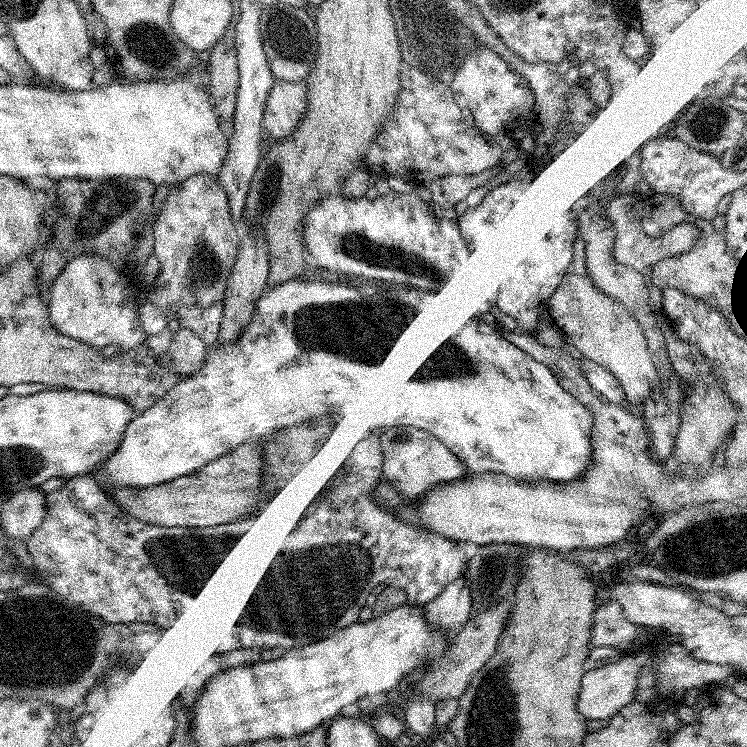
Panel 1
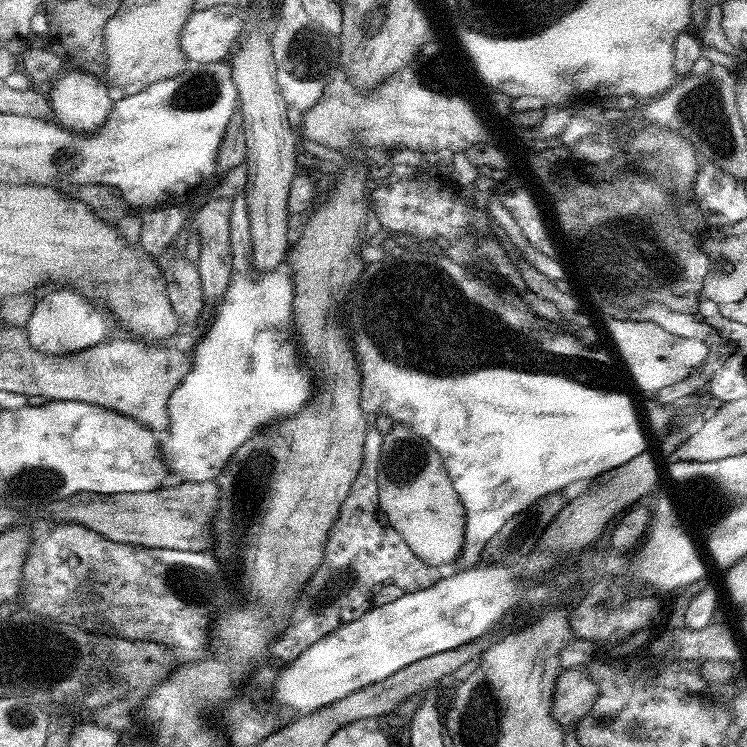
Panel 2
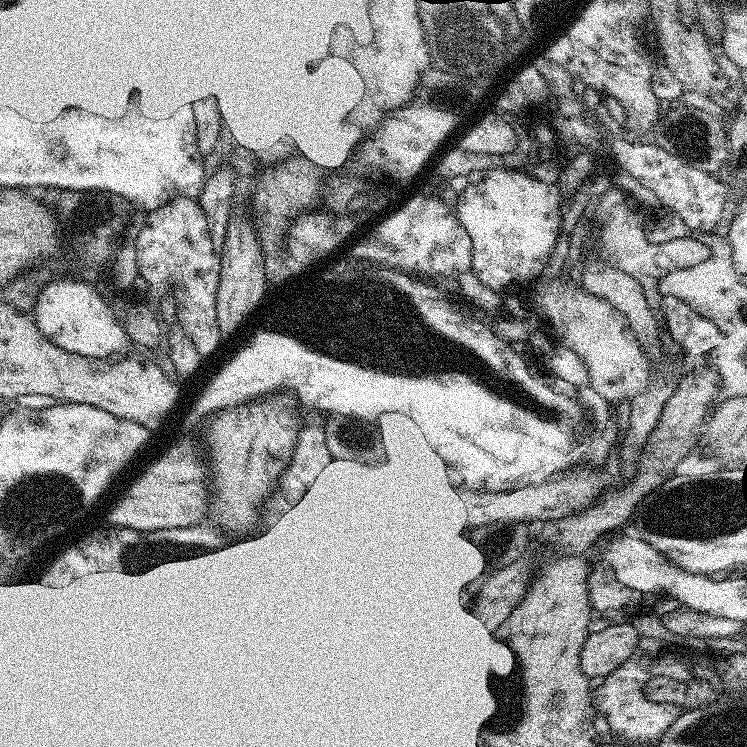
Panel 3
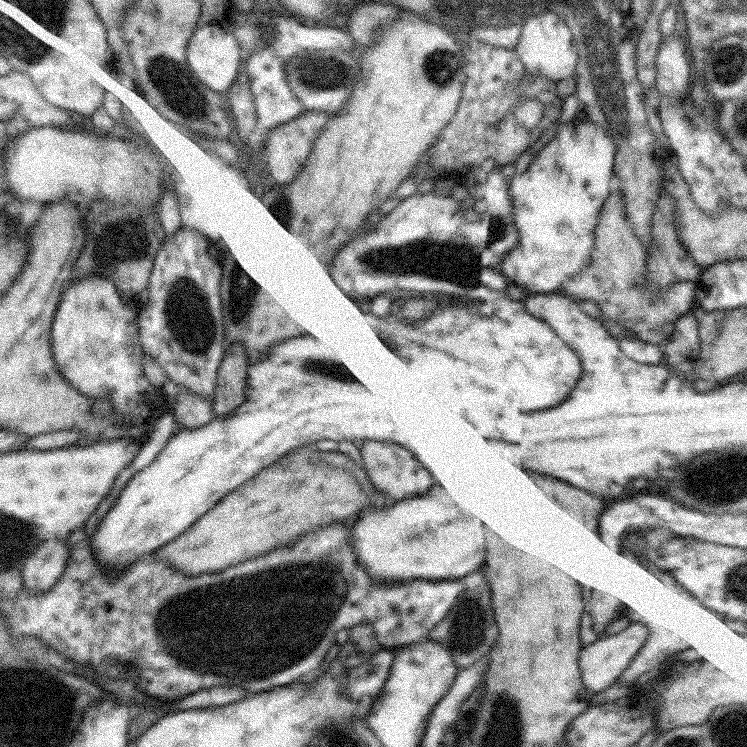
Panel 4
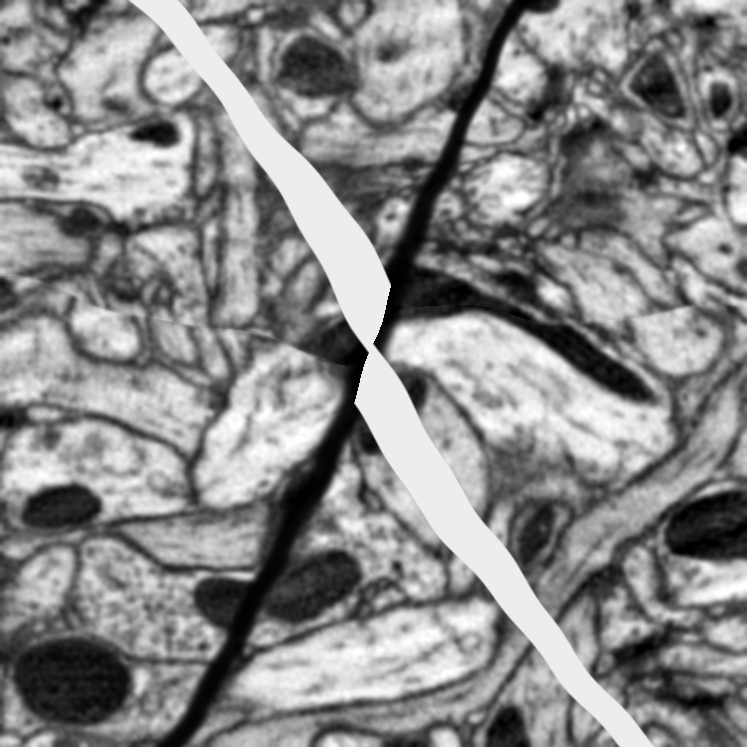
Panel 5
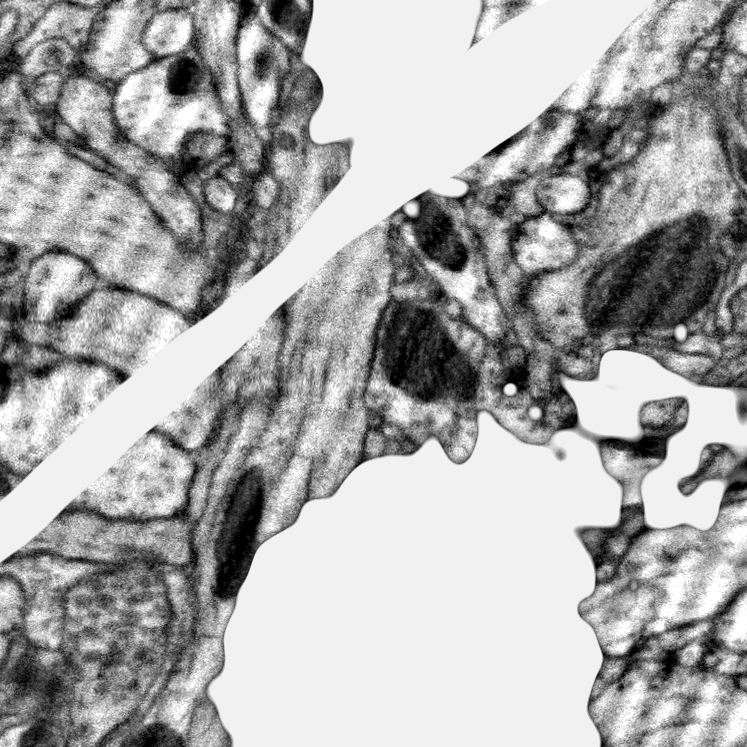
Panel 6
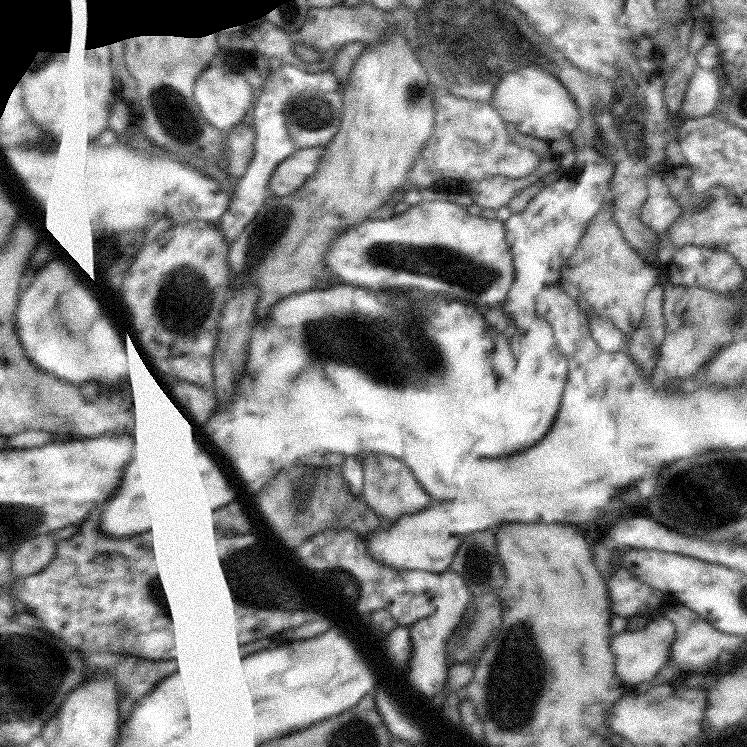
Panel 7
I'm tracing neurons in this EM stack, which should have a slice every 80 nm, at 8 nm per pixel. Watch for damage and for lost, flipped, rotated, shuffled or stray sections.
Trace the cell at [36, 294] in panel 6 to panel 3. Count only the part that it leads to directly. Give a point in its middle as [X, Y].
[74, 316]

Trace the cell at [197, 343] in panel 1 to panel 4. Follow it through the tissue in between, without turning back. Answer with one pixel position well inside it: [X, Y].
[196, 411]

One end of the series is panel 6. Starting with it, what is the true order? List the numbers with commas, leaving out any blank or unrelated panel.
6, 2, 5, 3, 1, 7, 4

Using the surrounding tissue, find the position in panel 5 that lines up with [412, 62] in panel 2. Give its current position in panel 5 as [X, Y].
[436, 88]

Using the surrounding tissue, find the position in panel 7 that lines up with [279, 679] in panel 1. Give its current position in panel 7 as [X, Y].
[323, 655]

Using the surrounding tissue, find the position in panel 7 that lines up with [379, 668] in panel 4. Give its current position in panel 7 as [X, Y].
[398, 643]

